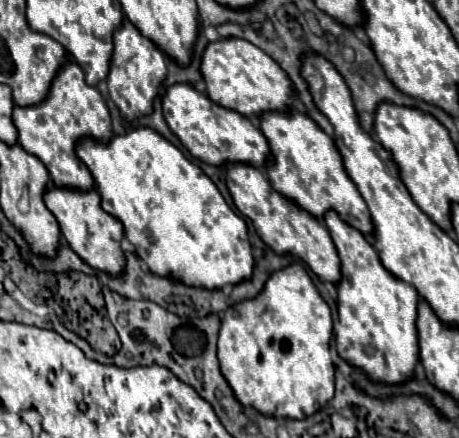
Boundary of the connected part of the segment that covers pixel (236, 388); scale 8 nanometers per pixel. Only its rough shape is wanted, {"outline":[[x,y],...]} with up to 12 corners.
{"outline":[[299,262],[225,310],[243,406],[301,420],[333,398],[333,318]]}

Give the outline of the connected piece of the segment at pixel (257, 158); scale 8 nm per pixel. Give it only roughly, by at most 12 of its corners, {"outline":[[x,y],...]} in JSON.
{"outline":[[173,84],[163,116],[199,160],[263,168],[269,144],[243,114]]}

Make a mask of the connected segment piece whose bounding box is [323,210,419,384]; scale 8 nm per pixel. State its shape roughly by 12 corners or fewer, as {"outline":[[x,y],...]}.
{"outline":[[335,210],[341,358],[387,384],[419,358],[413,284]]}

